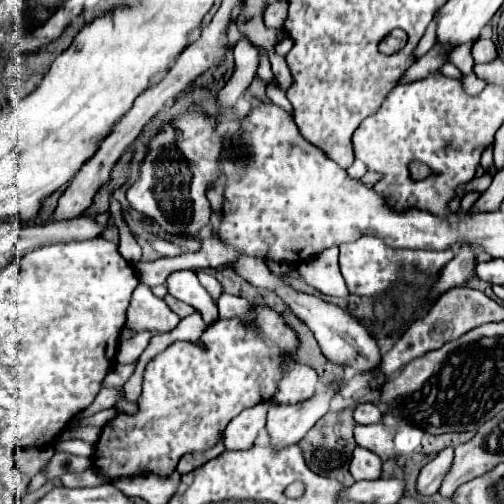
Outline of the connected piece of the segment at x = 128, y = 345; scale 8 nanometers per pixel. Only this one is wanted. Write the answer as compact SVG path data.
M138 333L130 339L122 339L118 353L116 353L116 363L136 363L138 357L142 355L142 351L150 345L152 335L150 333Z

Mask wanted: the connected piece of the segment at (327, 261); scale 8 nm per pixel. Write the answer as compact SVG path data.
M330 247L304 263L298 263L298 273L308 285L316 283L316 289L330 297L348 297L350 291L338 269L338 247Z

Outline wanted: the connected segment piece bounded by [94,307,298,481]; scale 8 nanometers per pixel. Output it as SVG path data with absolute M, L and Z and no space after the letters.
M258 307L256 309L256 327L258 333L246 333L236 319L214 321L202 335L204 347L176 341L164 353L156 355L144 371L142 395L138 399L138 413L116 415L104 429L96 443L94 465L110 479L118 477L134 477L134 475L168 475L178 465L178 459L184 453L204 451L216 445L222 439L224 427L230 419L234 419L242 409L254 407L262 401L270 401L276 393L278 379L282 375L282 361L290 357L296 349L298 341L294 331L282 321L278 313L272 309Z

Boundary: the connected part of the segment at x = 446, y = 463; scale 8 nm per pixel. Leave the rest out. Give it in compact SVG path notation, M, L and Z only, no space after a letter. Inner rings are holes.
M448 447L432 459L418 477L418 493L420 495L434 495L440 489L440 483L444 481L444 475L448 473L448 467L452 467L454 459L454 447Z

